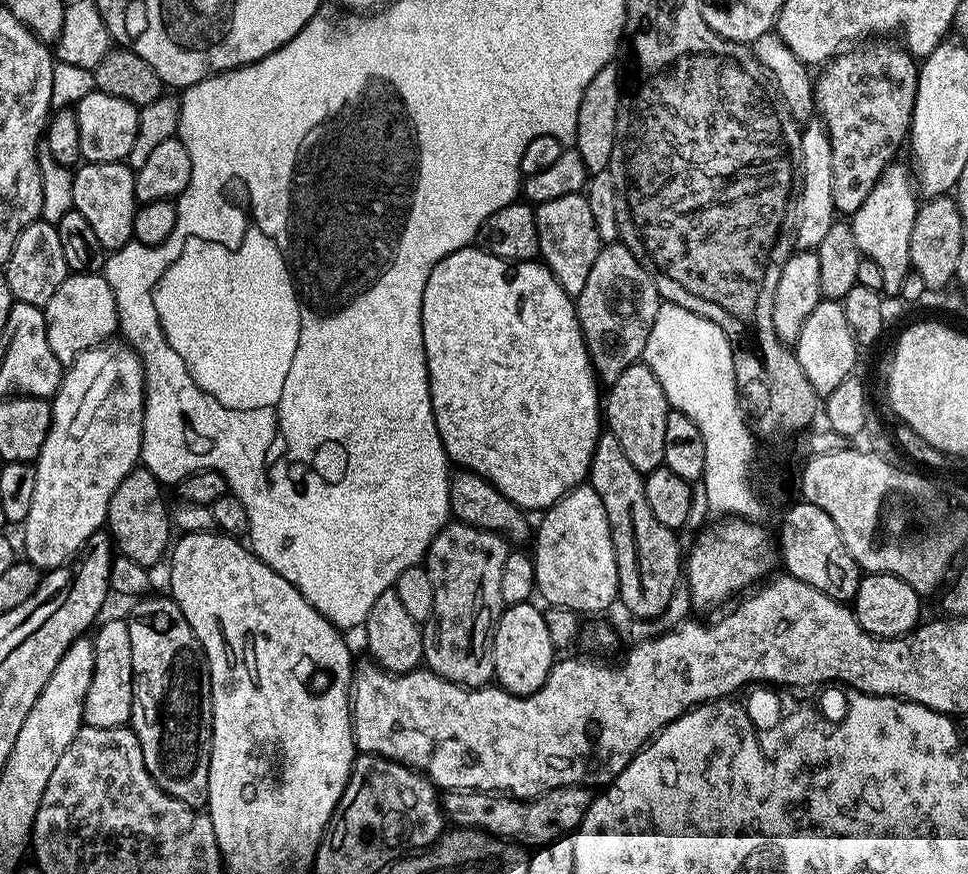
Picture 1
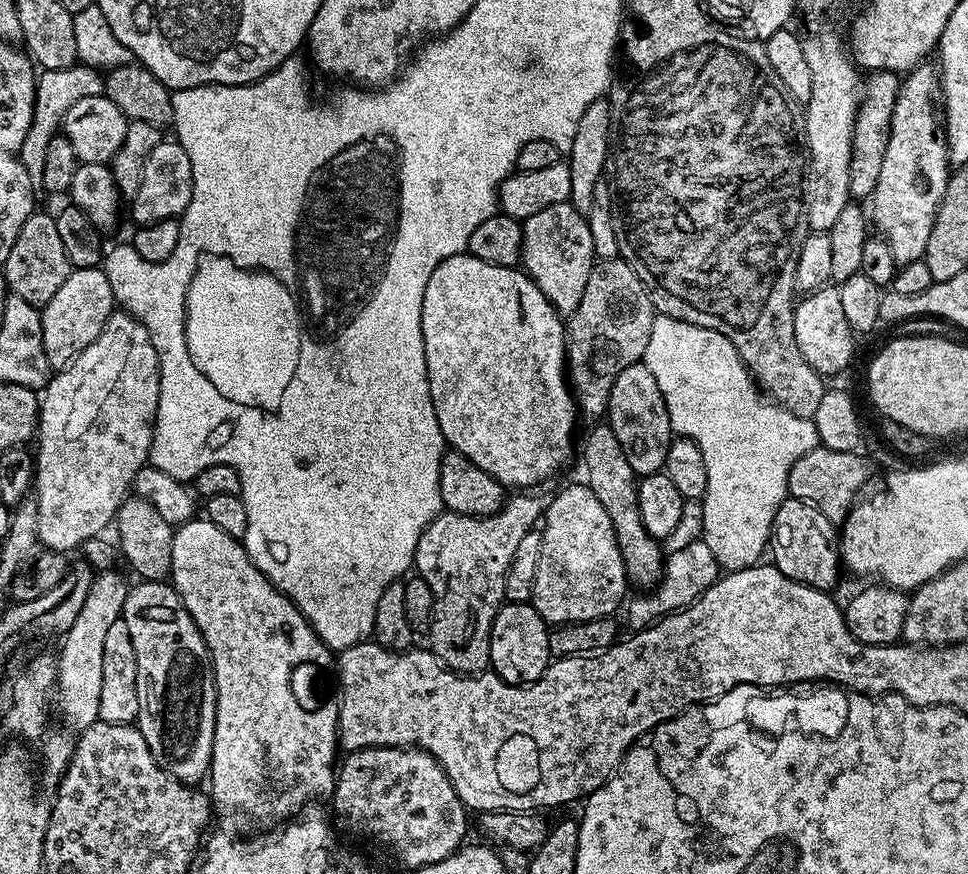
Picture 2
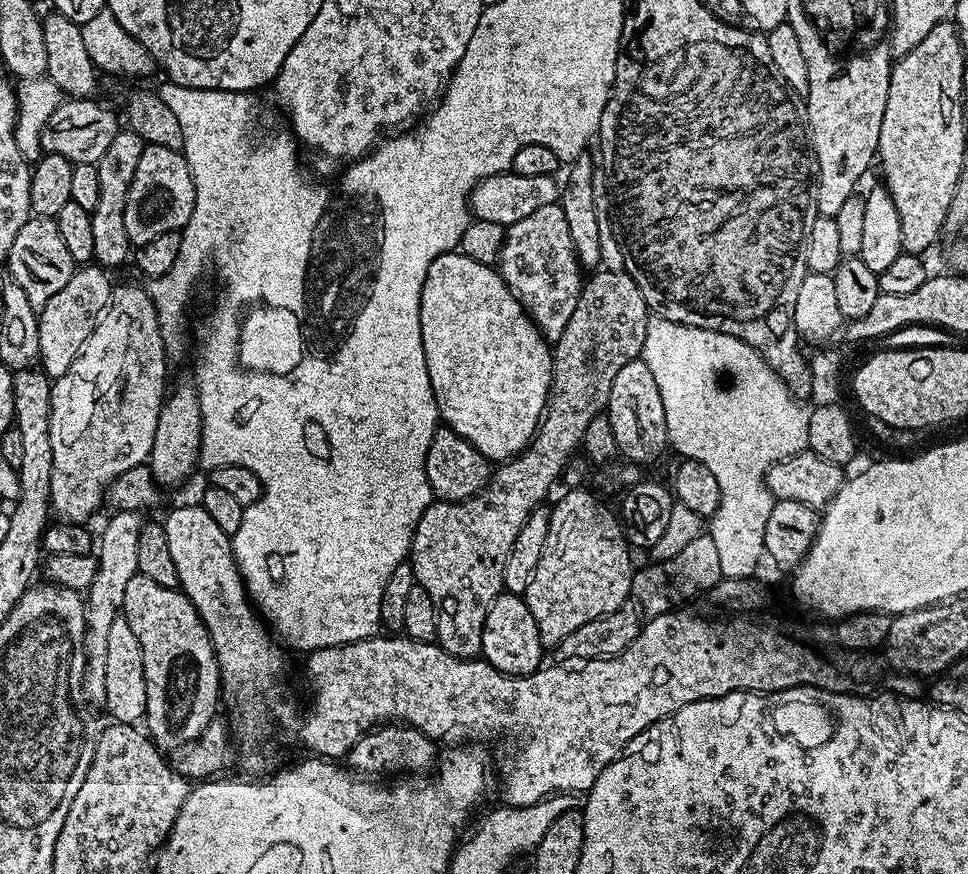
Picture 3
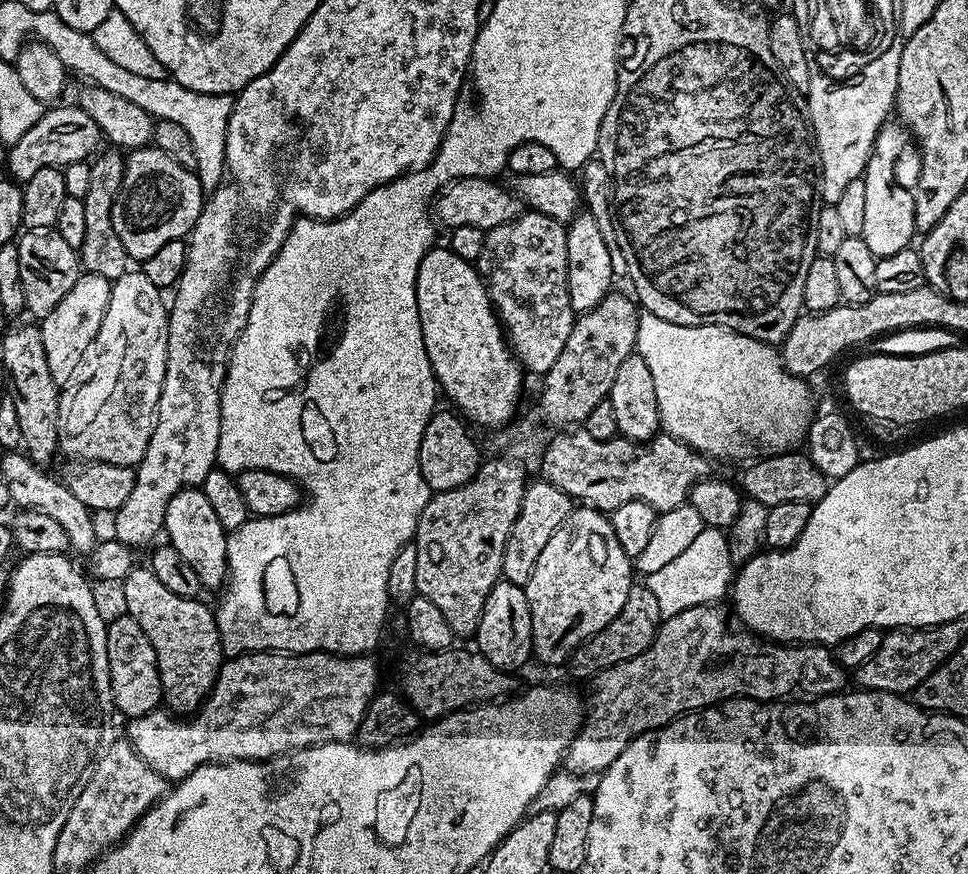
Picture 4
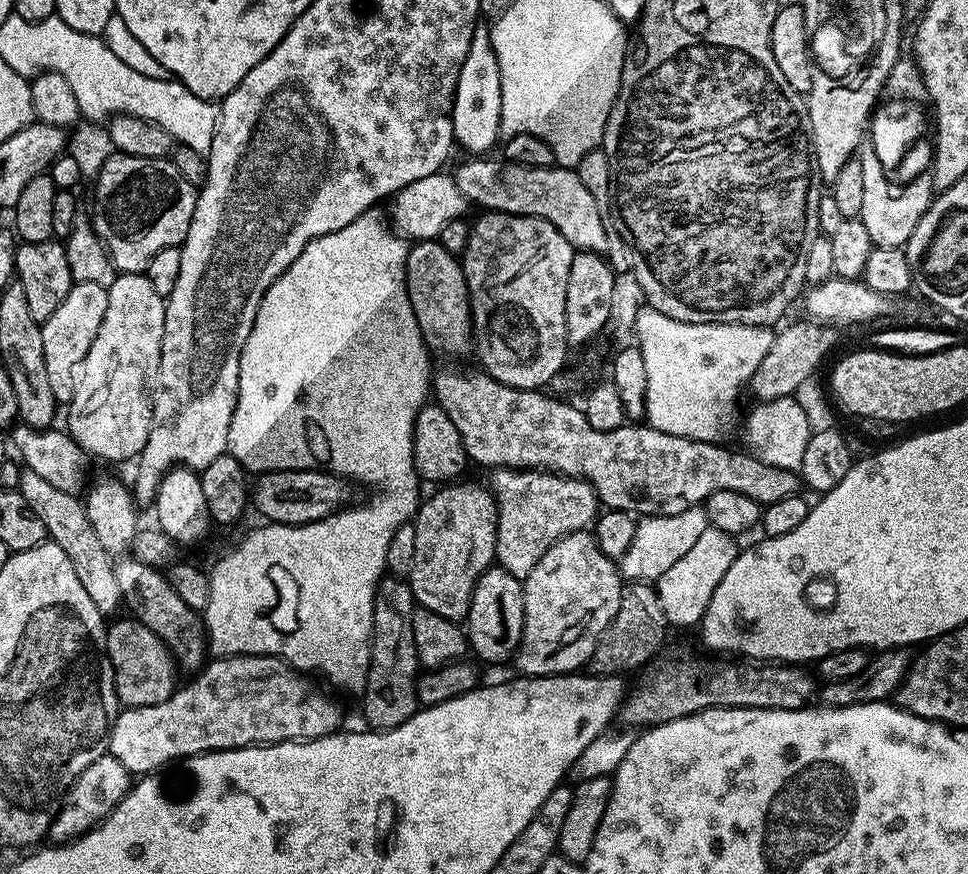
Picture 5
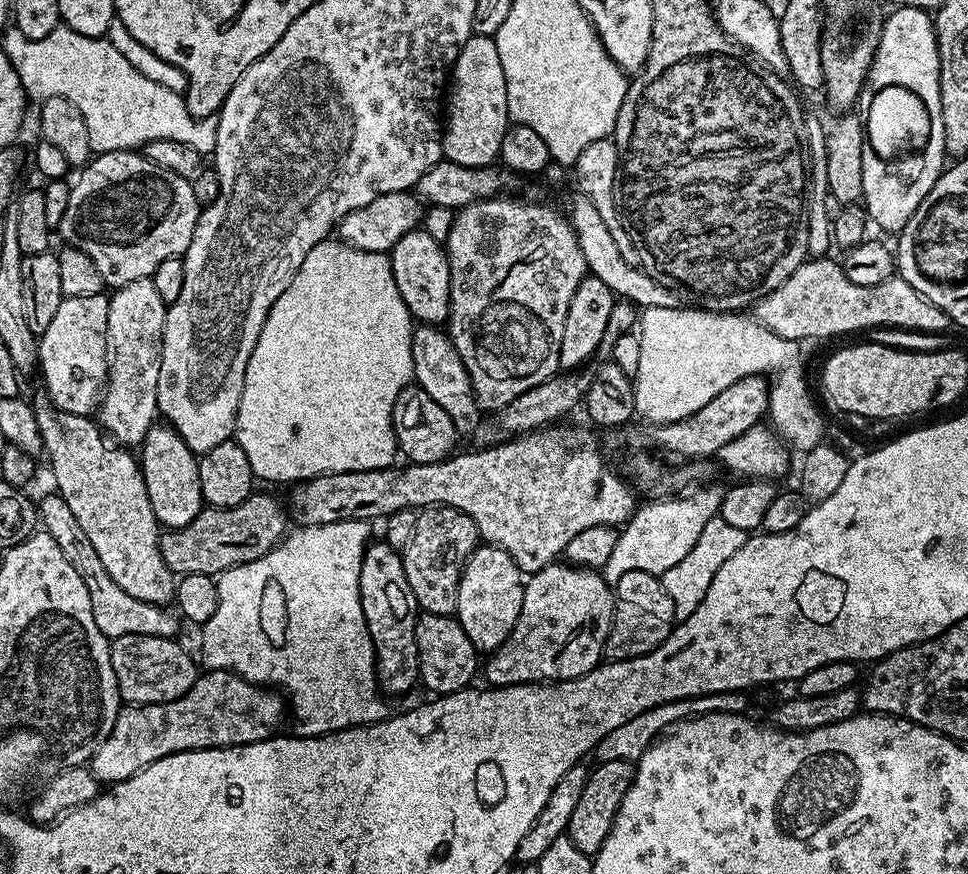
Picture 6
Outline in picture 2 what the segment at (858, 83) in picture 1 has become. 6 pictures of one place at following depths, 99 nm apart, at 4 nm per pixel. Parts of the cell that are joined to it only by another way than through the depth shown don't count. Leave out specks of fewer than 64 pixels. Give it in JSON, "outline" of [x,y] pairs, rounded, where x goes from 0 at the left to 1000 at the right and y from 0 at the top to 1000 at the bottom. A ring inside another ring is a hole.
{"outline":[[[902,81],[900,84],[901,87],[892,93],[890,96],[890,109],[888,112],[888,121],[884,126],[884,138],[882,140],[882,149],[880,150],[880,175],[878,176],[878,211],[877,211],[877,217],[876,223],[880,227],[888,227],[884,224],[893,224],[893,227],[900,225],[901,219],[903,217],[903,213],[907,213],[907,198],[911,195],[911,181],[915,181],[915,162],[917,161],[917,154],[919,153],[919,135],[924,130],[924,117],[928,112],[928,103],[930,102],[930,94],[931,88],[927,86],[925,82],[907,82]]]}

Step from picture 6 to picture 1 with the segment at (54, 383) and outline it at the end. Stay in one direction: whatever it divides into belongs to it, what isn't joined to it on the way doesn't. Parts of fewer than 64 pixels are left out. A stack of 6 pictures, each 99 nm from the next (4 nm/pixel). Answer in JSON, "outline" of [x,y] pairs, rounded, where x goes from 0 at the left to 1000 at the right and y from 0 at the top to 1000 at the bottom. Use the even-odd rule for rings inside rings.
{"outline":[[[97,311],[71,314],[44,354],[52,400],[56,400],[56,410],[60,410],[64,419],[73,419],[89,400],[113,392],[122,380],[118,332],[114,332],[106,315]]]}

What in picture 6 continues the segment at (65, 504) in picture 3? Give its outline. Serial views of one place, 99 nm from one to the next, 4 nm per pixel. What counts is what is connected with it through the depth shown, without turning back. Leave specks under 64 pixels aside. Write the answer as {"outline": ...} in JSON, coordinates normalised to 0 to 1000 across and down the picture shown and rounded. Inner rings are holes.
{"outline":[[[156,319],[134,323],[119,331],[112,346],[112,437],[101,463],[101,484],[125,510],[148,509],[151,497],[162,484],[163,428],[167,423],[169,390],[169,342],[159,332]]]}

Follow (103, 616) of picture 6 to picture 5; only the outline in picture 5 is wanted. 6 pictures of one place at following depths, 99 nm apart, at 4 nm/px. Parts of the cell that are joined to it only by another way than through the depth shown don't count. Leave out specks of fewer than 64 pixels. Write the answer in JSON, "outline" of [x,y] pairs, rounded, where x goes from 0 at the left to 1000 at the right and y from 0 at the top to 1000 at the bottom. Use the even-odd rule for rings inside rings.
{"outline":[[[26,538],[23,542],[23,551],[19,562],[28,574],[30,581],[41,587],[43,597],[48,602],[53,621],[64,625],[76,643],[76,652],[81,657],[81,666],[89,680],[93,680],[93,689],[101,693],[104,703],[120,700],[126,696],[126,683],[122,661],[120,660],[120,645],[117,637],[105,625],[101,611],[97,611],[97,602],[91,592],[91,585],[87,581],[87,572],[82,566],[74,566],[57,556],[52,556],[42,543]]]}

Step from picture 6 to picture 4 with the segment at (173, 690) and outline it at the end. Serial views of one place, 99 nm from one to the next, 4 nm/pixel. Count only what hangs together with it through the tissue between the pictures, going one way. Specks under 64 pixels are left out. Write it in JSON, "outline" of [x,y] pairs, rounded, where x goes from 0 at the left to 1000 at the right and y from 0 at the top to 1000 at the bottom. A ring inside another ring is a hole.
{"outline":[[[125,703],[111,711],[110,744],[114,757],[114,785],[116,803],[121,816],[128,822],[150,819],[162,814],[169,800],[169,791],[163,776],[163,757],[155,730],[147,725],[147,716],[138,706]]]}

